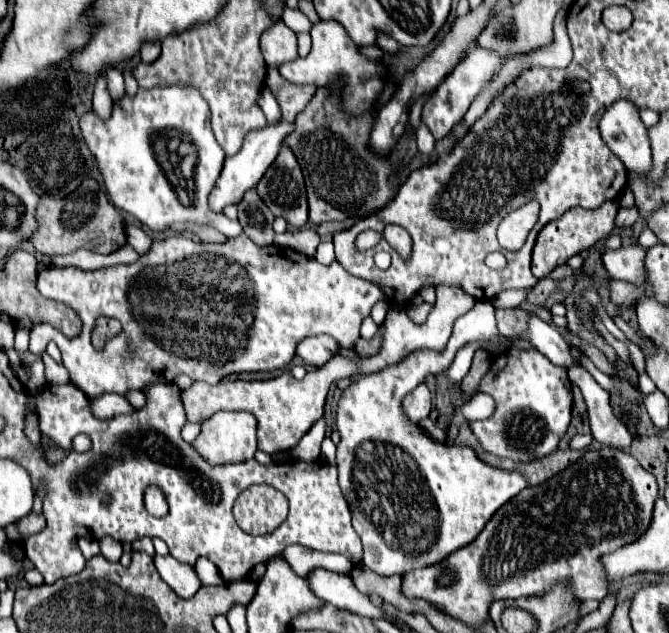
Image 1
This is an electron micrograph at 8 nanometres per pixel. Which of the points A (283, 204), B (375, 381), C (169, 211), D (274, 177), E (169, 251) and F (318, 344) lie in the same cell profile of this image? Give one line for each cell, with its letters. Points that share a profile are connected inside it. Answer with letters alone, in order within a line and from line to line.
A D
B
C
E
F

